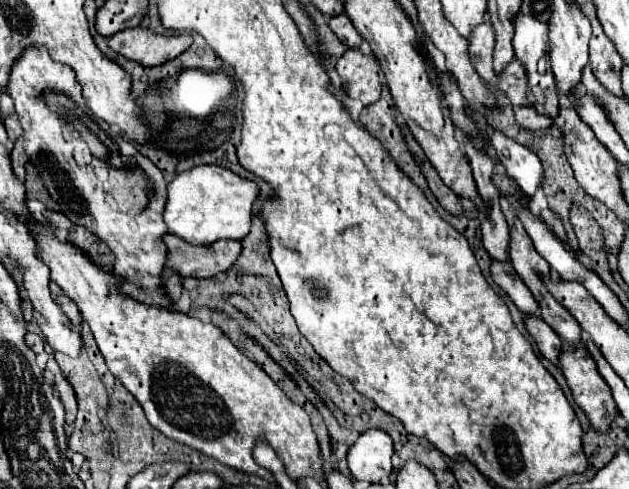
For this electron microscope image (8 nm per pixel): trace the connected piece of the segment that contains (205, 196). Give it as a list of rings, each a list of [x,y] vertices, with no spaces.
[[[194,166],[174,176],[168,184],[164,222],[168,232],[188,244],[214,244],[214,240],[242,240],[250,232],[252,202],[258,196],[256,182],[216,166]]]

